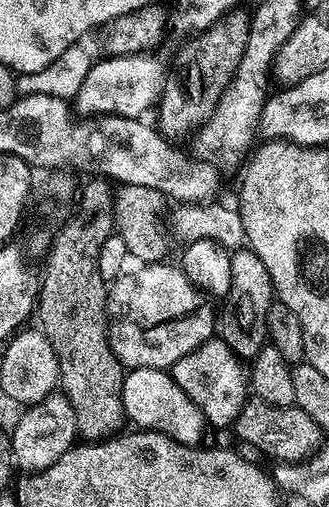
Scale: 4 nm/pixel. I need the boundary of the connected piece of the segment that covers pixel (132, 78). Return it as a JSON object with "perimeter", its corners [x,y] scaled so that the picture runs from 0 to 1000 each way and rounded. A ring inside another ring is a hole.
{"perimeter":[[[395,103],[380,108],[328,110],[307,120],[292,118],[264,144],[234,203],[267,211],[277,223],[322,223],[416,235],[444,229],[444,219],[474,209],[495,183],[508,128],[483,120],[462,103]]]}

